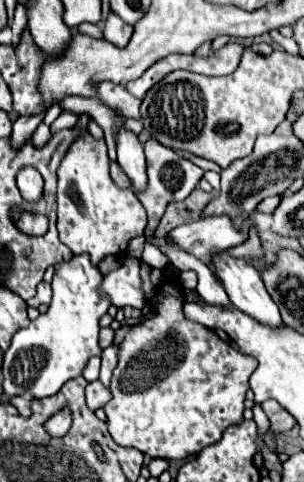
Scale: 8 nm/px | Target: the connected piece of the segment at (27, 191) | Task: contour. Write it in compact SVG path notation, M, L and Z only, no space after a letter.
M22 167L16 175L18 189L26 201L38 201L42 197L42 175L34 167Z

